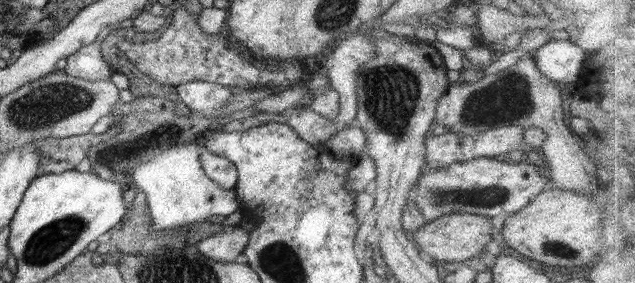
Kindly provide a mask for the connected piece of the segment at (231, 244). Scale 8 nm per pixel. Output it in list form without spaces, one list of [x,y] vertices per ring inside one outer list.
[[[239,225],[224,228],[221,232],[197,242],[196,251],[215,262],[233,262],[248,243],[249,230]]]

